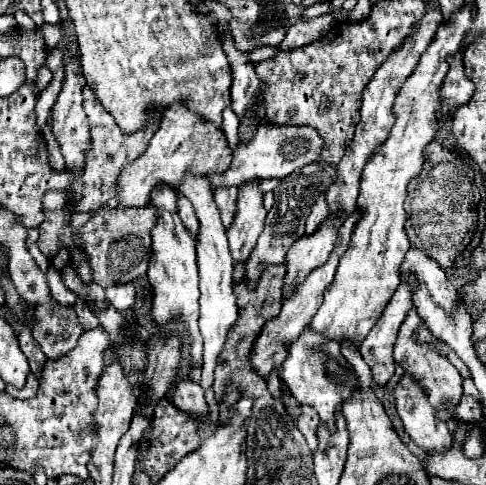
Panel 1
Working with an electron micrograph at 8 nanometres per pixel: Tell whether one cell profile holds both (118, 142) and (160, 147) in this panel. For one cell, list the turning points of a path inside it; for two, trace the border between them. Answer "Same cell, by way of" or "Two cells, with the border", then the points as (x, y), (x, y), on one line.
Two cells, with the border (117, 196), (118, 179), (122, 169), (128, 163), (139, 159), (140, 155), (148, 148), (154, 133), (159, 129), (161, 115)

